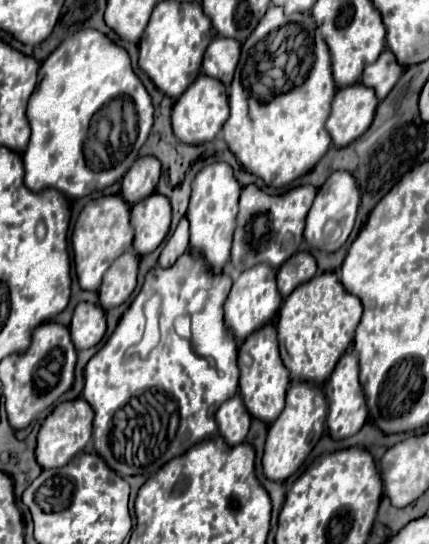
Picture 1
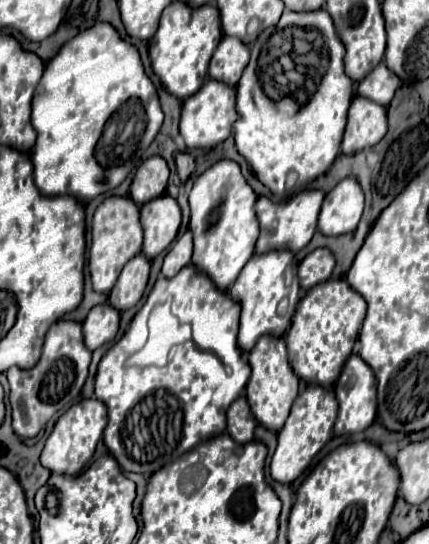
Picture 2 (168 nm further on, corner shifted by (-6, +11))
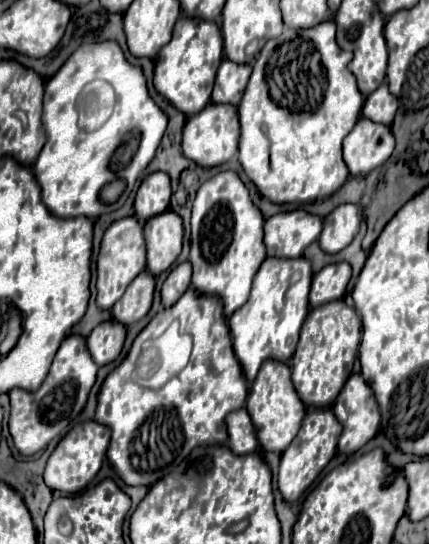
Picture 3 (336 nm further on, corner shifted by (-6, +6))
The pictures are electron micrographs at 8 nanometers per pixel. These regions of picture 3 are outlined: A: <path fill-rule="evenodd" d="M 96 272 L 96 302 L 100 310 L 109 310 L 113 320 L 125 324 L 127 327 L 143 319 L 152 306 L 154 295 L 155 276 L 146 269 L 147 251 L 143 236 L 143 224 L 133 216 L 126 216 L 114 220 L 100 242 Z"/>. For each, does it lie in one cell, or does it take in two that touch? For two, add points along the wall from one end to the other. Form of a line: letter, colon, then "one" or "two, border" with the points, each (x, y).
A: two, border (145, 269), (125, 288), (123, 294), (111, 307), (111, 310)

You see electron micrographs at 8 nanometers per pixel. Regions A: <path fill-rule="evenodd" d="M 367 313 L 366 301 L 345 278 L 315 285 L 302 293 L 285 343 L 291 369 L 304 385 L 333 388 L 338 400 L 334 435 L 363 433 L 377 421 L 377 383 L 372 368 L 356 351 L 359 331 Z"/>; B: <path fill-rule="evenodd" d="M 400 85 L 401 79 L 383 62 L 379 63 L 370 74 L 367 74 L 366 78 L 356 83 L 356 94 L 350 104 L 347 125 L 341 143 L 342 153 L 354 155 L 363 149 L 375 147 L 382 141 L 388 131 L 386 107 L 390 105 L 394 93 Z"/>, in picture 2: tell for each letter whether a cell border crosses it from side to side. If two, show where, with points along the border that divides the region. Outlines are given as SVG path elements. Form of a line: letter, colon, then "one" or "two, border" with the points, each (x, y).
A: two, border (355, 352), (343, 364), (333, 388)
B: two, border (356, 92), (359, 96), (364, 96), (385, 108)

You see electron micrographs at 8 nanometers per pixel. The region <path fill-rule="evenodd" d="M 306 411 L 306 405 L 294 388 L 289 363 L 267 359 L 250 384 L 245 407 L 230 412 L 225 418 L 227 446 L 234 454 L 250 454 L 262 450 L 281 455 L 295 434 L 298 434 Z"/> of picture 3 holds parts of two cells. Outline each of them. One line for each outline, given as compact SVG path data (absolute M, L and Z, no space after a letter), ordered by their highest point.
M267 359L261 364L256 378L250 384L245 407L256 428L260 450L281 455L292 442L295 434L298 434L307 411L306 405L294 388L288 362Z
M246 407L227 414L226 427L228 432L227 446L234 454L250 454L260 451L256 428Z

